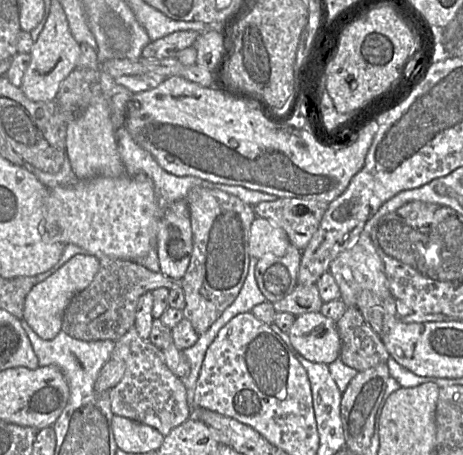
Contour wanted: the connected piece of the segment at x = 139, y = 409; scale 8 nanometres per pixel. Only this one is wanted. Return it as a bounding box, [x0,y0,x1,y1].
[108,327,192,437]

